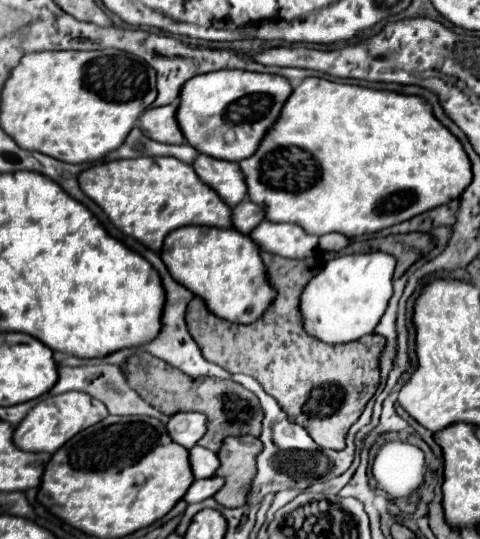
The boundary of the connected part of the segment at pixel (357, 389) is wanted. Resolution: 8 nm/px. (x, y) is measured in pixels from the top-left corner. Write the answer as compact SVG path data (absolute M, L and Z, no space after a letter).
M264 252L262 258L268 262L270 280L278 296L260 320L248 326L224 322L208 310L204 300L196 298L188 306L188 330L206 360L232 374L248 374L258 380L290 420L300 424L318 446L340 450L344 448L348 428L360 418L364 406L380 386L380 348L386 346L386 340L370 334L356 342L332 346L308 336L298 312L300 292L320 272L320 266L324 266L322 258L292 260L272 252Z

